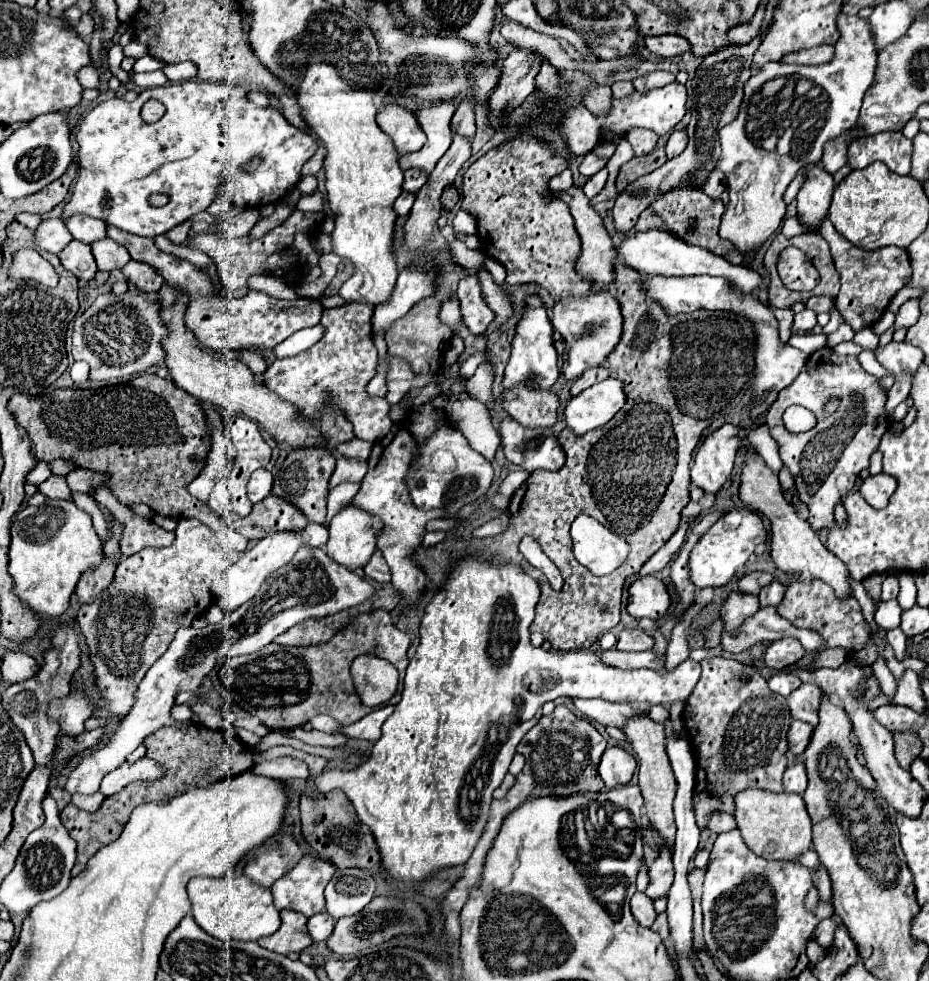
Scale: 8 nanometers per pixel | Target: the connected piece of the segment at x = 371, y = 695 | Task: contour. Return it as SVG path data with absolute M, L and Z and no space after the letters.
M370 654L358 656L350 666L350 674L354 678L354 688L360 692L358 696L368 707L386 704L396 694L398 672L382 658Z

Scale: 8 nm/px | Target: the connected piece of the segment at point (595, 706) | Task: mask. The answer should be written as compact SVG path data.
M574 698L574 706L588 718L602 722L604 726L616 726L616 728L622 728L626 724L626 718L634 714L630 704L612 704L600 698L594 698L594 700Z

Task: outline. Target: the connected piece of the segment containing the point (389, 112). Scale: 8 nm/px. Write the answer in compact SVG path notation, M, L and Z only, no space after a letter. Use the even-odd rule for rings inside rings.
M388 104L378 112L376 120L378 126L394 140L398 154L420 150L420 146L426 142L426 136L416 122L416 116L406 108Z

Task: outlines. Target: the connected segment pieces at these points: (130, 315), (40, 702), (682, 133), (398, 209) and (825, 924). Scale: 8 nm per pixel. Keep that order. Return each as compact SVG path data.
M128 290L122 296L102 294L94 304L74 320L72 354L74 360L90 364L90 380L110 380L142 372L164 360L160 340L166 334L166 326L158 316L158 306L152 296L138 290Z
M62 624L52 638L52 648L50 652L46 652L46 664L42 666L42 670L34 678L20 684L12 684L2 692L2 708L6 710L10 720L20 728L20 732L24 732L28 746L34 754L34 760L40 766L52 760L56 738L60 732L58 722L50 720L46 708L54 698L66 698L66 694L70 694L70 676L78 668L78 656L80 656L80 648L76 642L76 634L68 624Z
M682 128L682 130L674 130L674 132L668 136L668 142L666 142L666 156L668 156L668 158L674 158L674 156L682 154L684 148L686 148L686 144L688 144L688 134L686 134L686 130L684 130L684 128Z
M402 192L402 194L396 198L396 202L394 202L394 212L396 212L398 216L406 216L406 214L410 212L414 200L416 200L416 194Z
M828 918L828 920L822 920L816 930L814 930L814 940L820 944L820 946L830 946L832 944L832 938L834 938L834 930L838 926L838 920L834 918Z

